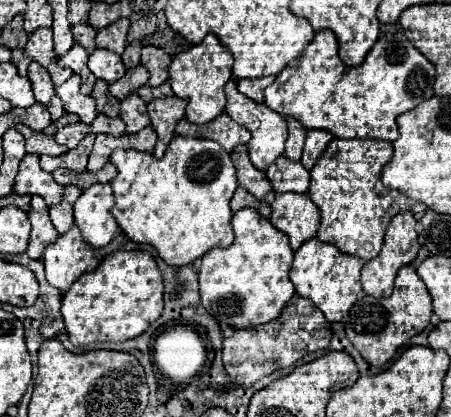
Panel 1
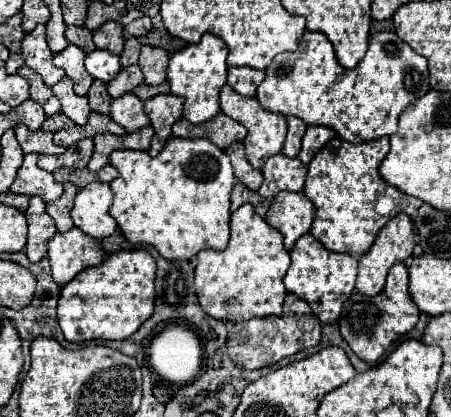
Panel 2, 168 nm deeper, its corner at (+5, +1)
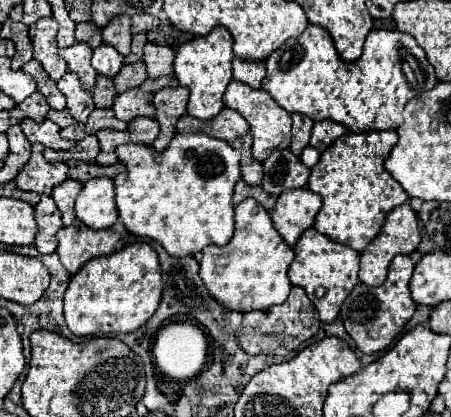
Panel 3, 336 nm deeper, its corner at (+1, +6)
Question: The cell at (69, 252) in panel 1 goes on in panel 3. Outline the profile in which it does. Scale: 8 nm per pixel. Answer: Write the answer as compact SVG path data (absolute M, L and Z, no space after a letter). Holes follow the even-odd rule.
M79 220L67 228L61 228L57 240L57 254L69 274L75 274L85 262L97 256L113 254L121 248L121 234L117 234L113 228L93 230Z

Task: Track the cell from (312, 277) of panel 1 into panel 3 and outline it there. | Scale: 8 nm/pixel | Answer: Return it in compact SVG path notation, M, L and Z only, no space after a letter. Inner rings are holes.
M309 228L301 234L297 244L293 246L295 250L295 260L289 266L289 278L291 284L301 286L309 300L315 304L321 322L333 322L339 314L339 308L347 294L353 290L353 286L359 282L357 272L359 272L359 252L329 240L327 236L319 234L315 228Z

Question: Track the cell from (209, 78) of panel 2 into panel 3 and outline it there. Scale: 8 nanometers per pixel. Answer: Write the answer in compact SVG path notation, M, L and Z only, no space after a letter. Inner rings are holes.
M219 26L219 28L213 28L207 36L201 36L201 38L195 38L191 42L185 42L179 50L177 50L177 56L175 56L175 78L179 80L181 86L189 88L191 96L189 96L189 106L187 106L187 112L199 120L209 120L213 116L217 116L221 110L223 110L223 94L225 94L225 88L227 84L233 80L233 74L231 74L231 60L233 60L233 38L229 34L229 30L225 26Z

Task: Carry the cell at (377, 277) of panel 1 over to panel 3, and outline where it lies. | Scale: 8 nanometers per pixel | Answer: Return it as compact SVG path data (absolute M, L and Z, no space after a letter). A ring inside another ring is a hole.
M401 204L397 208L393 208L387 218L385 224L381 228L381 232L375 236L375 240L361 252L361 268L359 268L359 280L367 286L379 286L385 282L387 276L387 268L389 262L397 256L397 254L411 254L417 244L421 242L421 232L419 232L419 220L417 214L413 212L413 208L409 204Z

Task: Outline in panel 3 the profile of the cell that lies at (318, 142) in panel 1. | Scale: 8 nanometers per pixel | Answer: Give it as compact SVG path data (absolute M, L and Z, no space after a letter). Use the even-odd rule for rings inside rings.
M333 120L315 122L313 134L311 134L311 146L317 148L319 152L323 152L323 150L327 150L331 146L331 142L335 142L345 132L347 132L347 128L343 124L333 122Z

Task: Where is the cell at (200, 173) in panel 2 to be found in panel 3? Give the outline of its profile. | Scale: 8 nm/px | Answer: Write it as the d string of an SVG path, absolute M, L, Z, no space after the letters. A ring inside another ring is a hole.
M197 132L197 134L175 134L175 138L169 142L167 150L165 152L157 152L153 146L147 146L147 144L123 144L117 148L117 156L119 160L125 164L125 172L121 172L113 182L115 182L115 190L117 190L117 210L119 210L119 218L121 222L125 224L125 228L135 234L135 236L141 236L141 238L151 238L151 240L157 240L167 254L171 254L173 258L181 258L181 256L187 256L187 254L197 254L201 252L207 244L217 244L217 246L223 246L231 240L233 236L233 202L231 202L231 196L233 196L233 188L237 184L237 180L241 178L239 174L239 152L235 152L225 140L217 140L209 134L203 134L203 132Z

